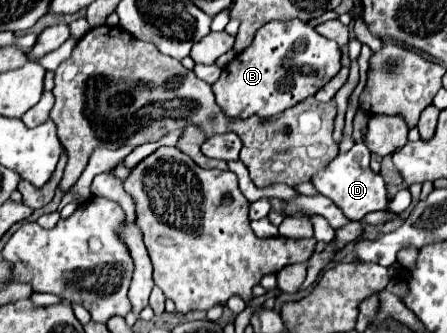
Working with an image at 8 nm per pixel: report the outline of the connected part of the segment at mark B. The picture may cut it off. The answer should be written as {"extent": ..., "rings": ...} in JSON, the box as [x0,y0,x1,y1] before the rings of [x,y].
{"extent":[213,19,339,117],"rings":[[[299,19],[273,21],[261,27],[253,43],[223,69],[221,77],[213,83],[213,93],[217,105],[229,117],[271,117],[315,95],[317,89],[339,73],[339,59],[337,43],[321,37],[311,25]]]}

